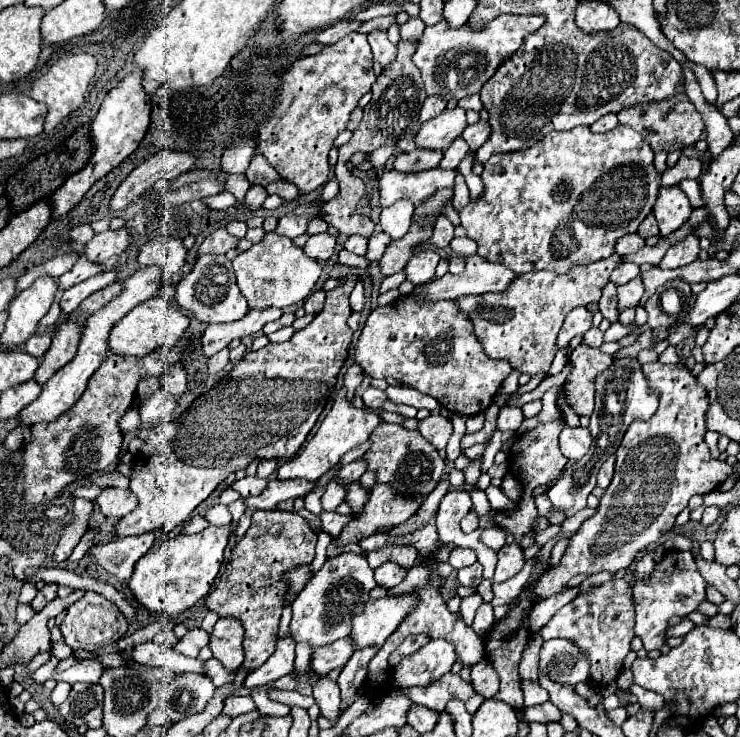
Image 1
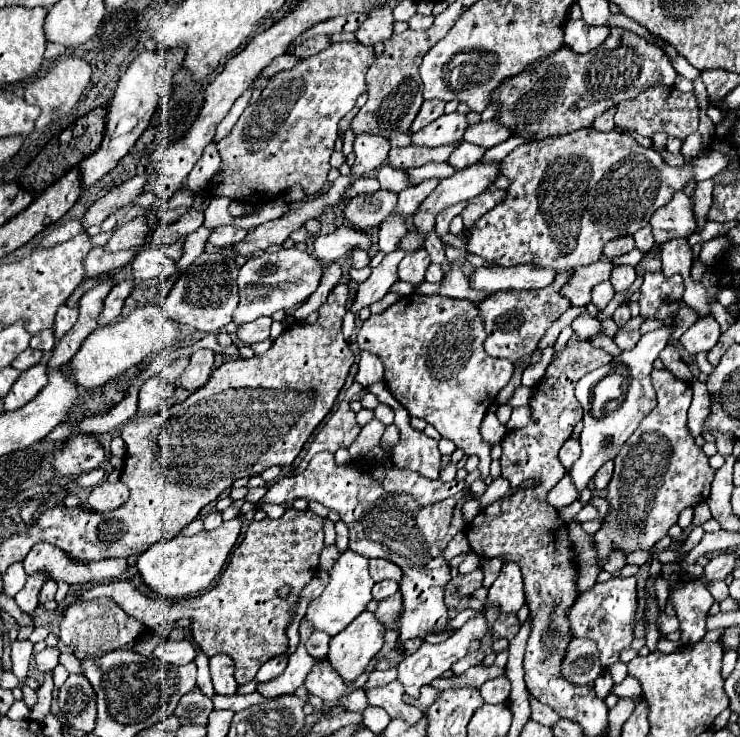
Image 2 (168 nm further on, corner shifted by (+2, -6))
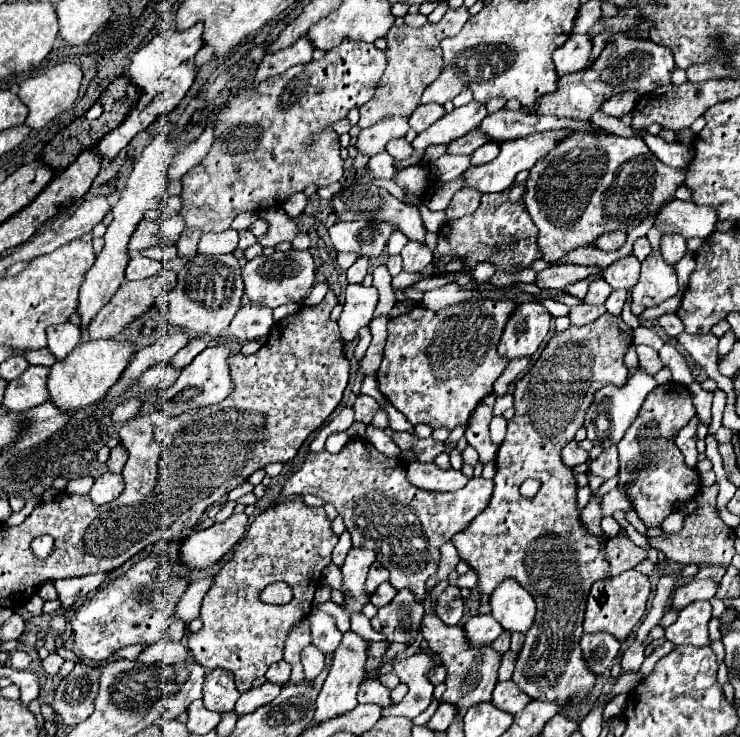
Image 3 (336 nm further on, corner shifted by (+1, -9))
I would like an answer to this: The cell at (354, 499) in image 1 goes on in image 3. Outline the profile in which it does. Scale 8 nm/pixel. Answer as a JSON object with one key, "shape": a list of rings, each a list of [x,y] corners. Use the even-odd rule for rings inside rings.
{"shape":[[[350,438],[350,442],[342,448],[338,454],[320,452],[320,454],[308,454],[302,468],[290,476],[290,480],[284,484],[282,494],[284,496],[302,496],[302,494],[314,494],[322,498],[324,502],[330,502],[336,506],[338,514],[346,522],[346,530],[352,534],[352,546],[356,548],[370,548],[376,552],[376,560],[390,572],[390,584],[396,590],[408,588],[414,592],[416,600],[424,604],[426,600],[426,580],[438,572],[438,560],[440,560],[440,546],[448,540],[452,540],[454,534],[464,530],[490,502],[490,496],[494,492],[494,482],[486,478],[472,478],[462,490],[458,492],[426,492],[416,486],[412,486],[406,480],[404,464],[394,458],[382,456],[366,438]]]}

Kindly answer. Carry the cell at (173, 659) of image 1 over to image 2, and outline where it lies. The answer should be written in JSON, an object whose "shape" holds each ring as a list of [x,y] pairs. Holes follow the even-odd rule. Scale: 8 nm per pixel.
{"shape":[[[257,691],[248,695],[238,695],[233,696],[223,696],[223,695],[213,695],[214,709],[230,709],[234,712],[242,711],[251,705],[259,705],[265,701],[265,698],[257,693]]]}

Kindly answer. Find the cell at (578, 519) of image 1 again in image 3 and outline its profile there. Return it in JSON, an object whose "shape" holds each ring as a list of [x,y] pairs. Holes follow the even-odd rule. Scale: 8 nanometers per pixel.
{"shape":[[[618,489],[608,492],[602,499],[602,515],[612,516],[615,511],[627,511],[632,508],[630,501]]]}

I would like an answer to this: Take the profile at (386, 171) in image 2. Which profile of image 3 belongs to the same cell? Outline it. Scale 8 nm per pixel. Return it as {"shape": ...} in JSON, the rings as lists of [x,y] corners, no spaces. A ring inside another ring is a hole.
{"shape":[[[382,152],[382,154],[372,156],[370,162],[368,162],[368,168],[370,168],[370,172],[376,178],[384,178],[384,180],[390,180],[396,174],[394,160],[392,160],[392,156],[388,152]]]}

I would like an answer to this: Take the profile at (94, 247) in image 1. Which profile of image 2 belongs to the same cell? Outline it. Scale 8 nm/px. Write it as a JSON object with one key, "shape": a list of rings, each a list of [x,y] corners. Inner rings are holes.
{"shape":[[[135,217],[129,223],[121,225],[111,239],[107,241],[107,249],[109,251],[119,251],[119,249],[133,249],[137,245],[143,245],[147,241],[147,233],[149,233],[149,225],[145,217]]]}

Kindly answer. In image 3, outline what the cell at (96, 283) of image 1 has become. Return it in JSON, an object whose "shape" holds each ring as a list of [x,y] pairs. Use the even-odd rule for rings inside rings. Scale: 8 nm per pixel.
{"shape":[[[72,322],[50,326],[46,332],[48,332],[48,348],[58,360],[64,360],[80,342],[80,328],[76,328]]]}

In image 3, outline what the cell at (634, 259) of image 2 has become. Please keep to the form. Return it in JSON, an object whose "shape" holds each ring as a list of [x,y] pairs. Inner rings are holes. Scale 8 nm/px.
{"shape":[[[600,269],[598,273],[587,277],[586,280],[580,280],[580,282],[576,282],[576,284],[572,284],[572,286],[566,286],[564,290],[568,290],[570,294],[574,294],[576,298],[584,298],[584,296],[586,296],[586,290],[588,290],[590,283],[596,278],[602,278],[603,272],[604,269]]]}

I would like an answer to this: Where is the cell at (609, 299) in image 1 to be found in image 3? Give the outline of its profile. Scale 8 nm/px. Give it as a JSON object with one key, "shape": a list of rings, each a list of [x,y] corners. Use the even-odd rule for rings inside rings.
{"shape":[[[594,280],[588,288],[588,294],[584,298],[586,304],[594,304],[594,306],[600,306],[606,302],[606,298],[610,296],[612,288],[606,284],[606,280]]]}

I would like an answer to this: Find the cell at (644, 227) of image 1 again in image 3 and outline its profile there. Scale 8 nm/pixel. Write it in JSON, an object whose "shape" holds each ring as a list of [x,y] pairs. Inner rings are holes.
{"shape":[[[642,236],[642,238],[638,238],[638,240],[634,242],[634,256],[636,256],[638,260],[644,260],[650,252],[652,252],[652,248],[650,248],[650,242],[648,242],[646,236]]]}

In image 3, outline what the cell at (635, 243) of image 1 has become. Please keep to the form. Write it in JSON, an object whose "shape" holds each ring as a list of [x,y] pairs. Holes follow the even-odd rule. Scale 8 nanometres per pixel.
{"shape":[[[608,232],[608,234],[602,234],[596,242],[596,246],[604,252],[614,252],[614,250],[620,250],[626,242],[626,234],[624,232]]]}

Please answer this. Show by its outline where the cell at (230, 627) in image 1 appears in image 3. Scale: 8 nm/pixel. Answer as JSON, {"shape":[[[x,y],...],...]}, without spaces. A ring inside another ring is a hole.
{"shape":[[[214,668],[206,676],[204,684],[204,706],[214,712],[234,710],[236,700],[240,698],[240,692],[234,686],[234,676],[222,668]]]}

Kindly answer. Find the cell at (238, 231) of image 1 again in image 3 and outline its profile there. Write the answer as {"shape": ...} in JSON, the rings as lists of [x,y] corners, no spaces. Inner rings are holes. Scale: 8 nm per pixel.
{"shape":[[[228,228],[218,234],[202,234],[198,242],[198,252],[202,254],[228,254],[238,246],[238,232]]]}

